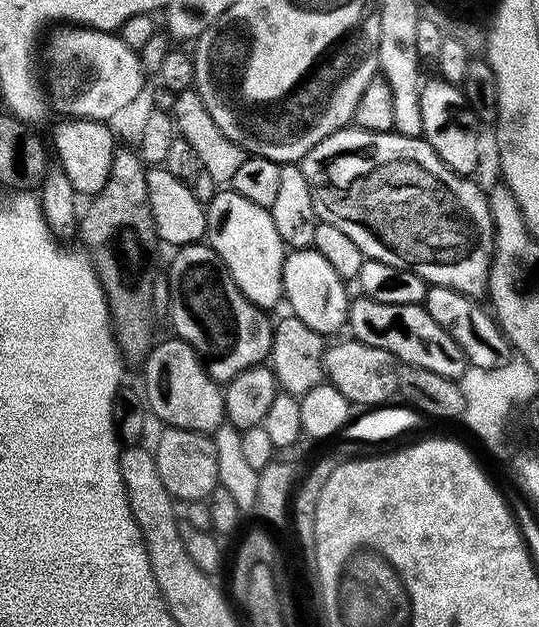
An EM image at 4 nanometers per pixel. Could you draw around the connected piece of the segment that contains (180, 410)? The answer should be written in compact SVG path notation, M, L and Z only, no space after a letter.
M178 336L170 337L164 342L156 341L141 363L143 386L147 389L146 409L154 417L156 414L164 422L164 427L214 435L225 422L220 383L208 376L203 359L188 342L182 342Z

